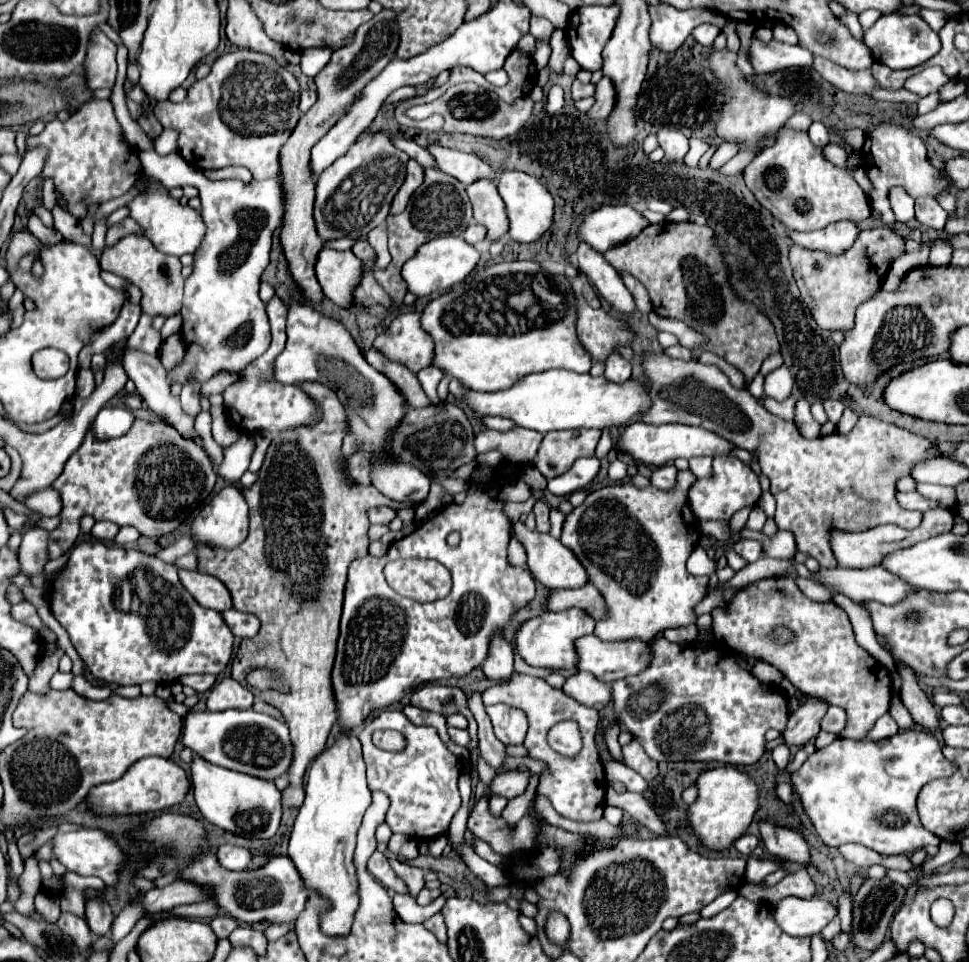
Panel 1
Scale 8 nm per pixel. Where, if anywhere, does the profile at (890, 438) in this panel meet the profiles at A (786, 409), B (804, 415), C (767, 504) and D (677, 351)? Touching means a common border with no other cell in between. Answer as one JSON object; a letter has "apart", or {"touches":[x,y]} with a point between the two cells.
{"A":{"touches":[775,414]},"B":{"touches":[803,433]},"C":{"touches":[775,501]},"D":{"touches":[676,358]}}

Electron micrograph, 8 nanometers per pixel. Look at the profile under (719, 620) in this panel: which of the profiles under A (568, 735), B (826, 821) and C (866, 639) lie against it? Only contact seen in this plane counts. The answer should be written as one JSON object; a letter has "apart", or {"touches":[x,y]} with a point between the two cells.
{"A":"apart","B":{"touches":[850,737]},"C":{"touches":[855,638]}}

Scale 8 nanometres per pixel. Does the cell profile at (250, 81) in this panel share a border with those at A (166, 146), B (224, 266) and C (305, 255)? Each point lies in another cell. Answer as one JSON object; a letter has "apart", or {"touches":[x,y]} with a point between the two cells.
{"A":{"touches":[178,135]},"B":{"touches":[188,162]},"C":{"touches":[284,143]}}

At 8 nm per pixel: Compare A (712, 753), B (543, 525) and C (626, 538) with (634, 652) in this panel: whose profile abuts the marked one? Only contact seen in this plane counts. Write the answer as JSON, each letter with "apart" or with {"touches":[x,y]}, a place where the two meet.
{"A":{"touches":[641,670]},"B":"apart","C":{"touches":[618,640]}}

